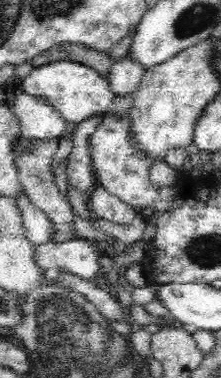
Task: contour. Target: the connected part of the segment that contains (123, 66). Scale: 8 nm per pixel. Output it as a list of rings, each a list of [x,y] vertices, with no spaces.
[[[126,54],[109,68],[106,79],[110,84],[110,90],[115,96],[134,93],[139,88],[145,70],[146,68],[140,66],[137,60],[134,62],[129,58],[129,54]]]

